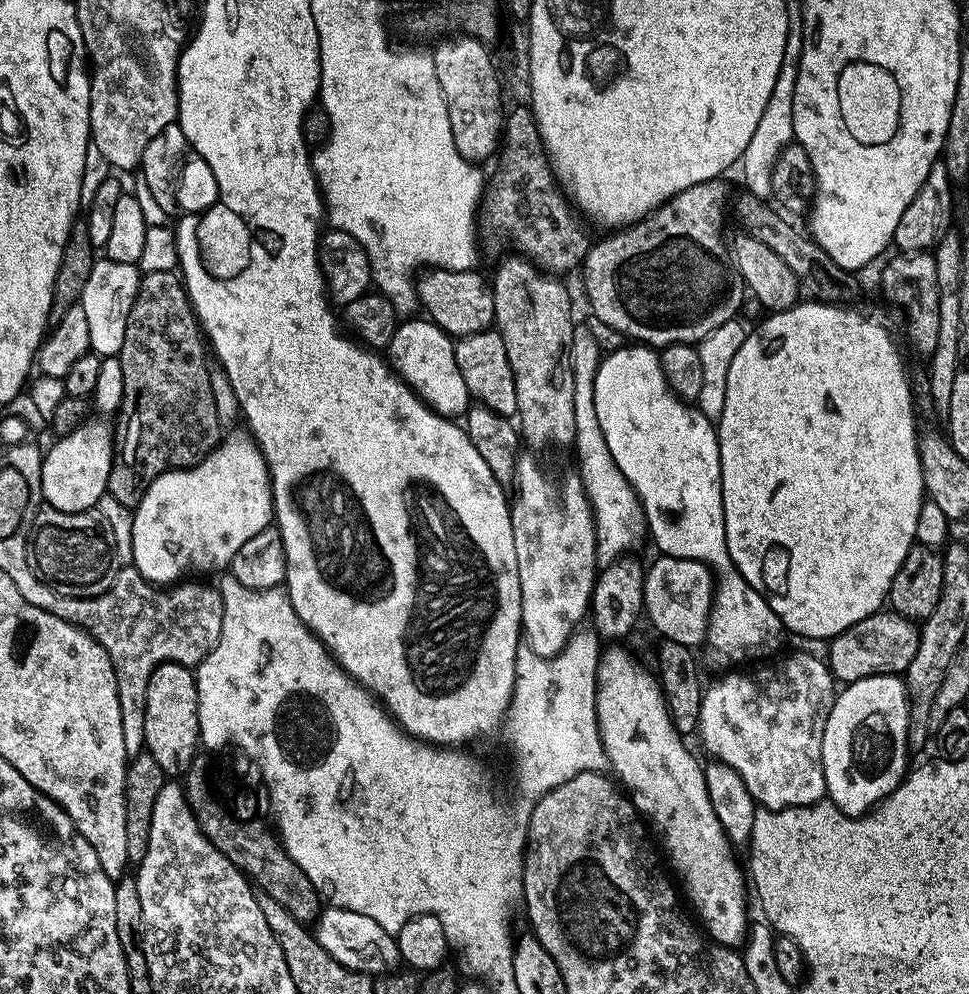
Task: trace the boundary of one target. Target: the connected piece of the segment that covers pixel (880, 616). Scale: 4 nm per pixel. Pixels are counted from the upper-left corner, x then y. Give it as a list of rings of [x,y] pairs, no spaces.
[[[881,610],[862,618],[850,630],[827,641],[826,663],[829,672],[840,682],[860,680],[864,676],[895,676],[914,662],[920,646],[921,629],[915,619],[908,619],[893,610]]]

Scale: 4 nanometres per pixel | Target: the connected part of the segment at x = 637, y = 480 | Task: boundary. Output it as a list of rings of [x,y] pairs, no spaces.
[[[636,342],[633,348],[616,348],[605,355],[598,364],[593,378],[594,409],[606,446],[624,475],[625,482],[632,488],[644,508],[647,535],[667,556],[697,560],[707,564],[714,576],[712,593],[712,615],[708,617],[706,633],[707,647],[716,651],[716,656],[728,666],[740,666],[749,656],[752,662],[760,662],[771,652],[780,648],[780,639],[786,636],[778,614],[770,610],[764,596],[758,594],[742,578],[732,565],[730,550],[726,546],[726,526],[722,510],[722,482],[720,481],[720,447],[716,437],[716,424],[704,417],[699,410],[692,412],[687,403],[676,396],[668,387],[660,357],[651,347]]]

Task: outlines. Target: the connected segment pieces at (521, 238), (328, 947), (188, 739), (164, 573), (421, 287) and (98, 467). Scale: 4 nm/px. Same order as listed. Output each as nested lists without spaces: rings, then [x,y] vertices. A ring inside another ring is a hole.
[[[531,107],[516,108],[507,113],[502,124],[502,147],[498,152],[500,165],[496,168],[492,180],[487,181],[482,193],[482,203],[478,209],[482,217],[482,228],[493,232],[496,236],[508,235],[516,243],[515,251],[531,260],[545,274],[560,274],[568,272],[572,267],[583,261],[589,247],[589,241],[584,241],[584,232],[580,229],[577,213],[570,210],[570,204],[562,195],[558,181],[552,174],[552,166],[544,155],[544,146],[540,143],[540,135],[536,122],[532,119]]]
[[[335,906],[325,907],[314,921],[314,935],[330,958],[350,970],[364,972],[373,978],[391,973],[401,963],[395,935],[382,930],[382,926],[378,926],[374,918],[366,918],[366,914],[354,914]]]
[[[160,664],[150,674],[146,690],[146,726],[144,747],[147,755],[162,766],[165,777],[180,778],[188,767],[193,767],[200,737],[200,711],[193,669],[181,664]]]
[[[233,431],[232,437],[221,439],[213,448],[212,453],[204,457],[199,464],[193,464],[190,468],[177,468],[174,472],[163,472],[158,478],[154,478],[154,482],[150,482],[150,486],[144,491],[144,497],[140,499],[136,505],[133,516],[133,556],[131,567],[136,568],[142,574],[142,578],[147,580],[149,584],[157,586],[172,586],[177,583],[187,572],[212,572],[215,568],[227,569],[232,563],[233,553],[235,550],[246,546],[246,542],[250,542],[250,538],[254,538],[254,534],[258,534],[262,529],[269,527],[274,520],[274,509],[272,507],[272,485],[268,475],[268,463],[264,461],[264,456],[260,452],[260,445],[247,431]]]
[[[428,270],[423,273],[424,277],[419,277],[416,284],[416,295],[422,301],[422,306],[428,310],[427,315],[432,323],[440,327],[453,338],[463,338],[473,336],[479,332],[489,331],[496,323],[494,314],[494,298],[492,289],[487,279],[483,280],[476,270]]]
[[[85,419],[80,427],[67,432],[55,441],[49,452],[43,453],[40,461],[40,494],[43,503],[59,512],[86,512],[97,507],[99,499],[108,491],[108,479],[114,455],[114,428],[104,420]]]

